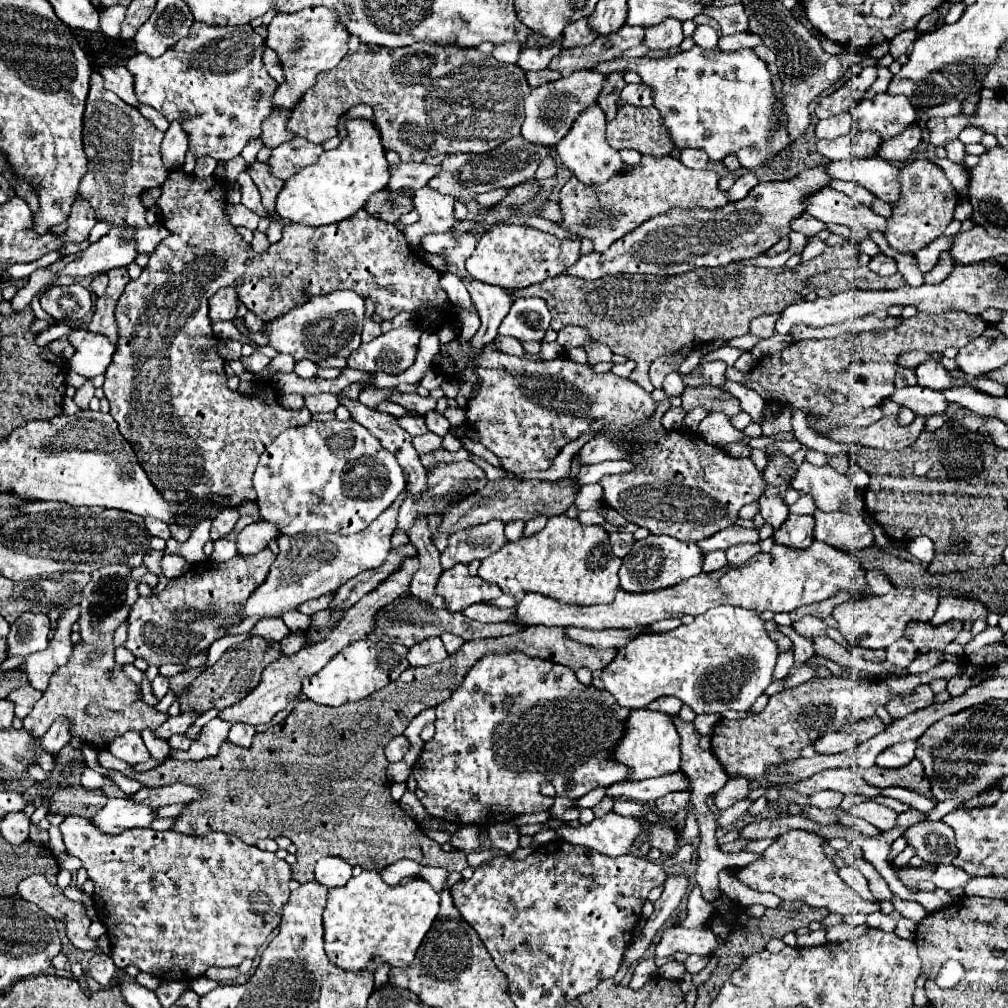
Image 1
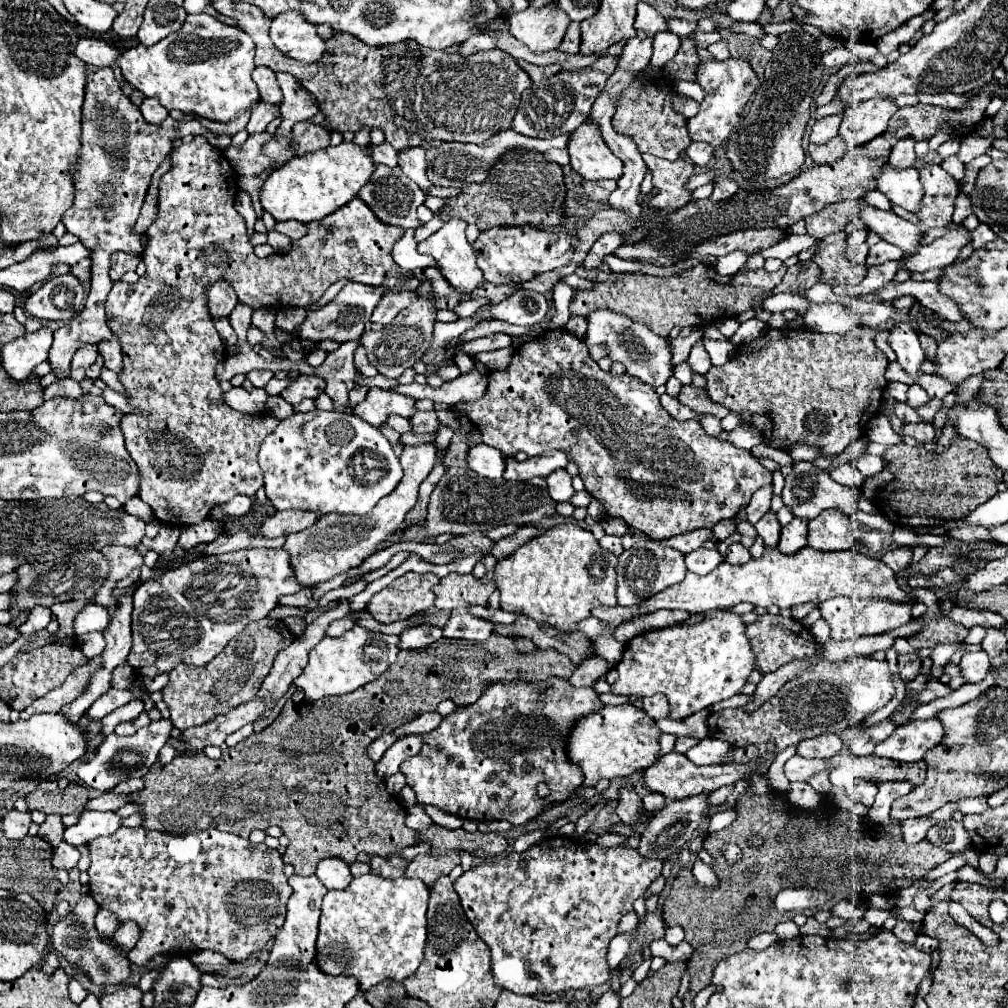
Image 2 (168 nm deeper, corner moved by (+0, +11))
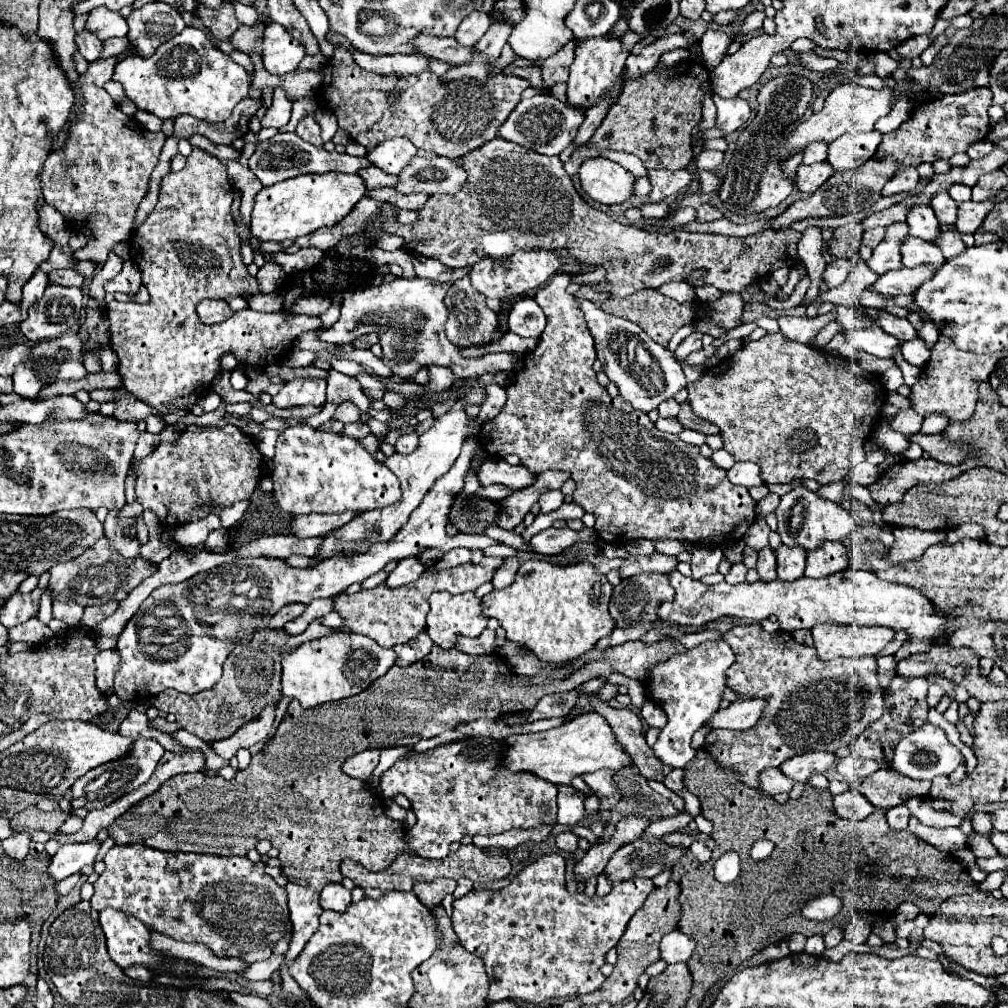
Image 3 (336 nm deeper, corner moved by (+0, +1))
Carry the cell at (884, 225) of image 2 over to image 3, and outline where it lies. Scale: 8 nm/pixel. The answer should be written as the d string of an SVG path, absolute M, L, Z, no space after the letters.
M908 237L906 245L902 245L902 263L904 267L918 267L918 265L932 265L934 269L940 269L946 259L938 245L934 243L922 243L922 239Z

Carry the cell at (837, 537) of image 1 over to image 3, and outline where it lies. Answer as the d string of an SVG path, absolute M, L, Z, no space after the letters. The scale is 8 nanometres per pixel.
M826 543L818 551L810 551L806 557L806 577L820 579L838 573L848 567L846 547L842 543Z

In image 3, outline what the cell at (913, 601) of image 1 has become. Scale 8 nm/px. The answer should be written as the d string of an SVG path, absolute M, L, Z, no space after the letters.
M822 625L812 629L814 649L822 661L830 661L834 657L874 657L886 647L888 641L892 641L892 637L894 631L886 627Z

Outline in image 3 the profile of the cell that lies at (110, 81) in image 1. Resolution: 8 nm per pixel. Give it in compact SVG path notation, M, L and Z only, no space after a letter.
M84 29L82 33L76 35L76 45L78 51L88 59L88 61L96 61L100 59L100 51L102 51L102 41L88 29Z

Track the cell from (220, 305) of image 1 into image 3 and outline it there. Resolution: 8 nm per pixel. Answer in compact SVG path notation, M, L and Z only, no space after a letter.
M206 299L196 305L196 315L200 317L202 323L222 323L232 315L232 309L228 307L226 301L220 299Z

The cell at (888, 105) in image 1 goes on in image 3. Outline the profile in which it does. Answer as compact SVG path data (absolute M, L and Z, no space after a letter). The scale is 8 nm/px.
M870 131L866 135L846 133L828 145L828 163L834 171L848 171L862 167L874 153L882 135L878 131Z

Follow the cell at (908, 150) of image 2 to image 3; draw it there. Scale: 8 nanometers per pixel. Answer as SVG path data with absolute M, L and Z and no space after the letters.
M904 167L904 169L896 175L896 179L892 179L890 183L886 183L886 187L882 189L882 195L898 195L898 193L912 191L918 181L920 181L918 171L916 171L914 167Z

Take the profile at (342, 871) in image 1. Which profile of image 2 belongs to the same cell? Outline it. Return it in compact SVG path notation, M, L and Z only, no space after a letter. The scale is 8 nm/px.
M328 857L318 863L316 877L328 887L328 889L346 889L346 885L352 881L352 873L348 863L344 863L340 857Z

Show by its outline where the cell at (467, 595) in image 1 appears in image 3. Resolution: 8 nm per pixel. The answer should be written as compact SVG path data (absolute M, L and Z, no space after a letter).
M444 591L430 597L430 611L426 617L426 633L442 649L452 649L458 637L478 637L486 629L488 617L482 615L482 601L474 593L446 595Z

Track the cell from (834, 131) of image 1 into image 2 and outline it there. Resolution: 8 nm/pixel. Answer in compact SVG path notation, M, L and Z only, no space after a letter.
M828 115L816 121L816 125L812 127L812 135L810 141L812 143L826 143L832 137L838 135L838 127L840 127L840 115Z

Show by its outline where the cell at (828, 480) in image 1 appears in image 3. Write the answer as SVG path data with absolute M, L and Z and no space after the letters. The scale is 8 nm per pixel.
M796 487L794 491L786 493L780 499L780 505L776 509L778 519L778 535L784 545L788 547L802 547L804 551L812 551L822 547L826 541L842 541L856 529L856 521L852 519L850 511L834 501L820 499L816 493Z

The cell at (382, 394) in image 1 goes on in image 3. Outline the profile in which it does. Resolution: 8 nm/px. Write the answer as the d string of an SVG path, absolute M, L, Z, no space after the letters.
M342 403L336 413L332 415L334 421L342 421L342 423L352 423L352 421L358 421L360 419L360 409L354 405L354 403Z

